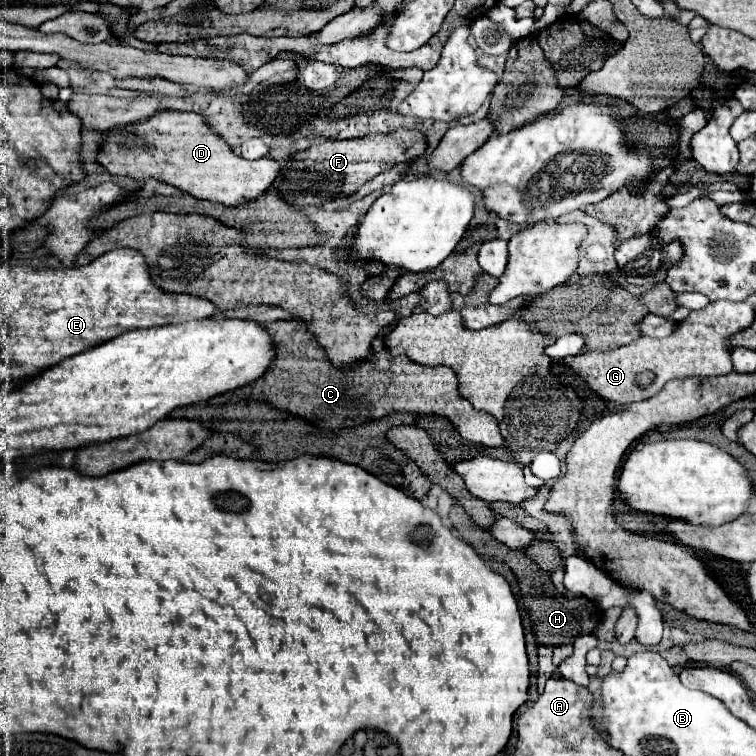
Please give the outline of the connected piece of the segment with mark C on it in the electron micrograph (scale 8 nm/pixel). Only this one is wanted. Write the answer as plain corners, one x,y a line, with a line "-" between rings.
275,321
267,323
265,327
269,329
277,345
277,359
269,365
263,377
237,391
221,395
217,399
219,403
259,399
271,403
277,409
301,415
313,425
335,429
381,419
395,411
435,413
451,419
461,437
471,443
481,443
487,447
501,447
505,443
497,419
489,413
475,411
473,405
465,397
461,397
457,373
447,365
429,367
411,361
407,355
389,355
389,359
363,359
351,363
349,367
335,367
333,363
329,363
325,349
309,331
305,321

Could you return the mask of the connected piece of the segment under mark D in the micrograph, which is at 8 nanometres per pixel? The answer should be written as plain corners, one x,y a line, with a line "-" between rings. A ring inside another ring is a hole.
161,111
149,121
129,125
125,129
129,139
107,139
101,145
97,161
113,175
129,175
137,181
153,177
157,181
179,187
197,199
207,199
223,205
245,205
261,197
277,173
281,163
271,157
261,157
247,161
239,157
225,139
215,133
205,117
197,113
181,111

